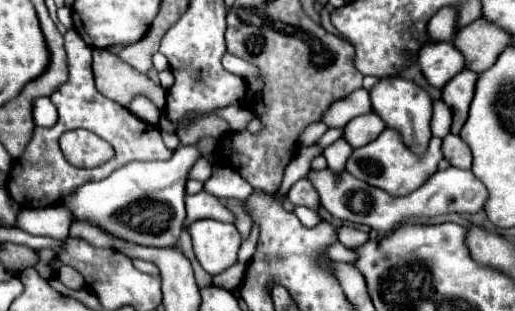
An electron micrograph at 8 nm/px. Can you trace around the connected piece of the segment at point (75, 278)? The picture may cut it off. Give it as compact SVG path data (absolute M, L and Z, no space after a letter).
M63 266L58 272L59 280L68 288L73 290L81 290L85 281L83 276L70 266Z

